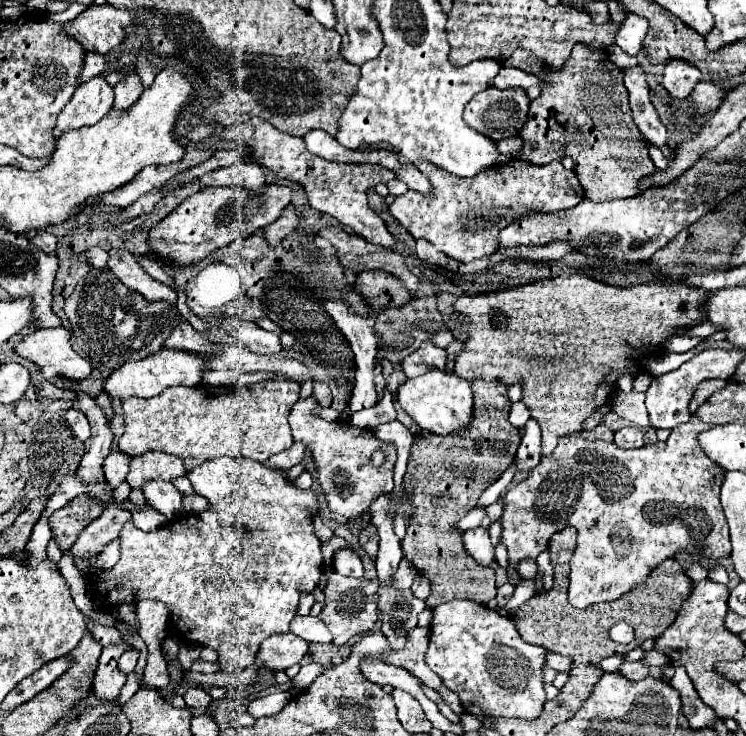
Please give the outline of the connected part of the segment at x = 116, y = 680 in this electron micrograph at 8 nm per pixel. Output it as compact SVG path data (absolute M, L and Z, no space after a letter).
M108 646L102 648L98 668L94 672L94 682L92 686L96 688L96 694L100 698L116 700L122 684L126 682L126 676L118 672L118 658L120 658L122 646Z

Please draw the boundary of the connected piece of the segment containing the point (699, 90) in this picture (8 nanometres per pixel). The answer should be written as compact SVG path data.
M698 82L696 88L692 90L694 116L704 112L714 112L722 104L724 96L726 96L726 90L716 82Z

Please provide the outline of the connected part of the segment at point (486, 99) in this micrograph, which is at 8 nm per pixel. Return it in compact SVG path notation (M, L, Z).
M490 86L488 90L476 94L466 110L464 110L464 120L468 126L472 126L474 130L486 134L492 140L502 140L508 138L512 134L518 134L518 130L524 126L526 116L528 116L528 108L530 108L530 98L526 94L526 90L522 88L506 88L500 90L496 86Z

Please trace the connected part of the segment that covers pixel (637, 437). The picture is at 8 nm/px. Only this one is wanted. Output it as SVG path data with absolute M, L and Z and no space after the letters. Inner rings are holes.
M628 426L616 432L616 444L620 448L640 448L644 444L642 438L644 438L642 430L636 430L634 426Z

